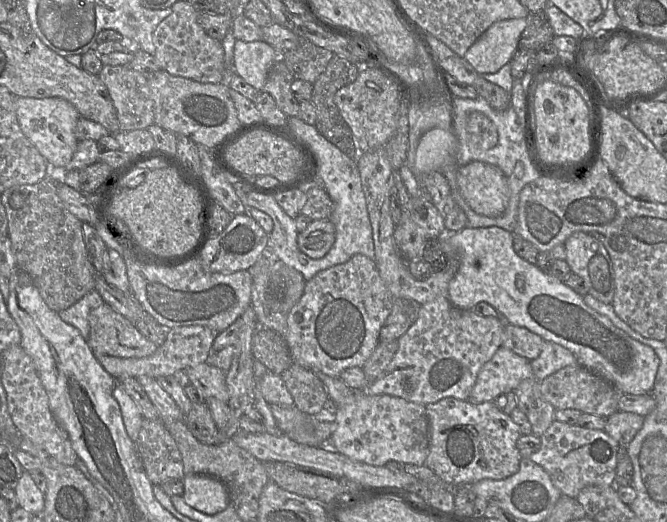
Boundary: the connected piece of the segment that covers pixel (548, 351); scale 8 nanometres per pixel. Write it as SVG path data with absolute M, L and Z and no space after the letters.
M544 341L540 355L531 360L534 378L539 381L566 366L574 364L577 364L577 360L570 350L550 341Z

